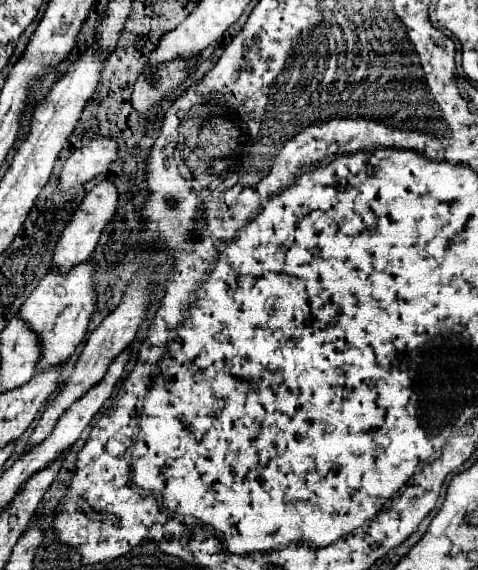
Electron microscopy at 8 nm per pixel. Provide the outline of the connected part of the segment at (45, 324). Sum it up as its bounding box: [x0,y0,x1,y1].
[19,259,95,371]

